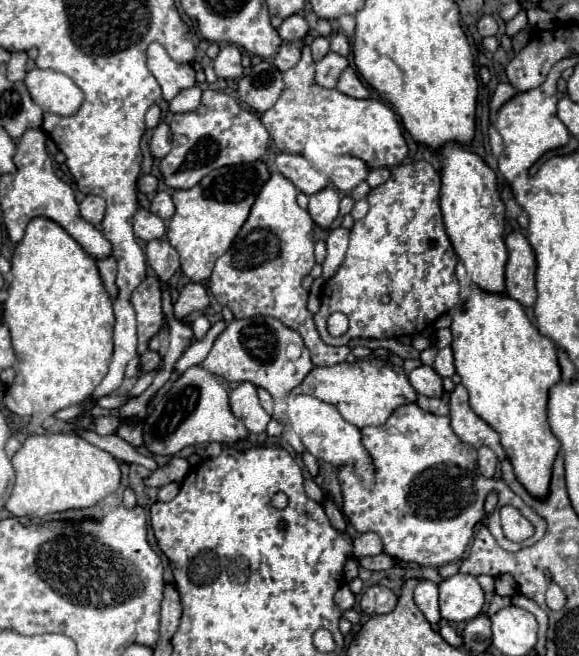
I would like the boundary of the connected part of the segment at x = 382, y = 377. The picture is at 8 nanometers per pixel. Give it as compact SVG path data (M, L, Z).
M363 358L351 364L345 361L335 366L315 366L307 374L303 384L299 384L293 392L309 394L337 406L341 416L357 428L381 426L387 422L393 410L403 404L413 404L417 400L417 392L409 384L405 370L377 358Z

